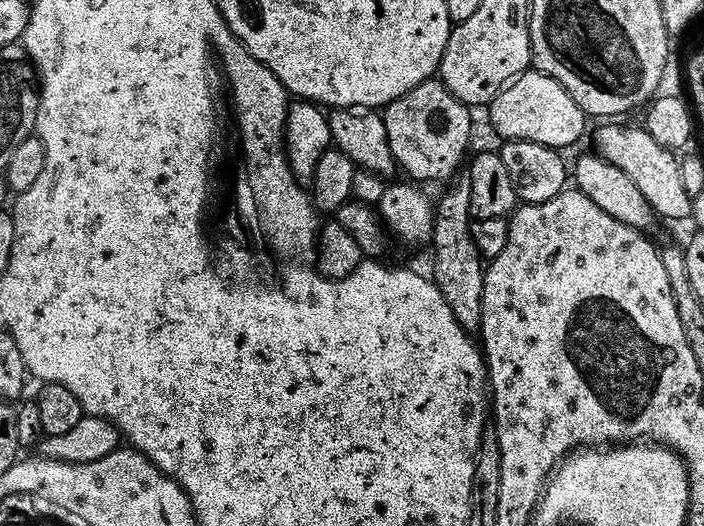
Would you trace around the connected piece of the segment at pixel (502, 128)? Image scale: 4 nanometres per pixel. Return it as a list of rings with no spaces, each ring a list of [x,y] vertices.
[[[533,70],[528,75],[521,76],[492,101],[492,124],[496,127],[497,134],[504,136],[505,141],[525,139],[557,150],[572,148],[583,138],[590,117],[572,97],[563,79],[560,81],[552,76],[539,76],[538,72]]]

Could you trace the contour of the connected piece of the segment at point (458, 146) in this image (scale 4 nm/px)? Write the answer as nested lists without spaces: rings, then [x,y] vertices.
[[[436,78],[419,84],[395,100],[382,116],[395,163],[401,164],[413,176],[413,181],[455,177],[456,167],[463,162],[468,139],[472,136],[472,116],[468,112],[471,112],[469,105],[464,104]]]

